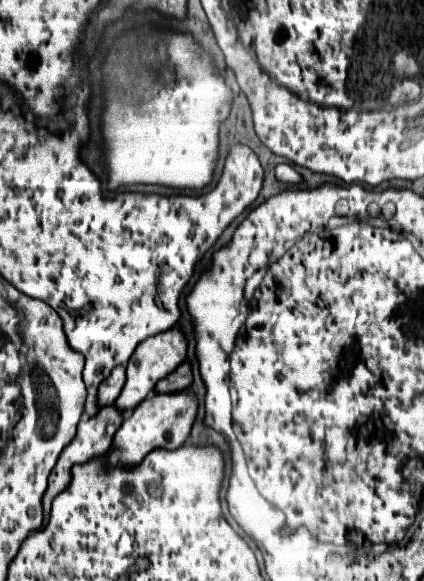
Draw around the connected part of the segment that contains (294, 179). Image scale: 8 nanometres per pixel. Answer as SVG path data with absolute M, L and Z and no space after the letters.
M287 163L277 165L275 168L275 175L279 181L288 185L298 185L302 182L300 174Z

